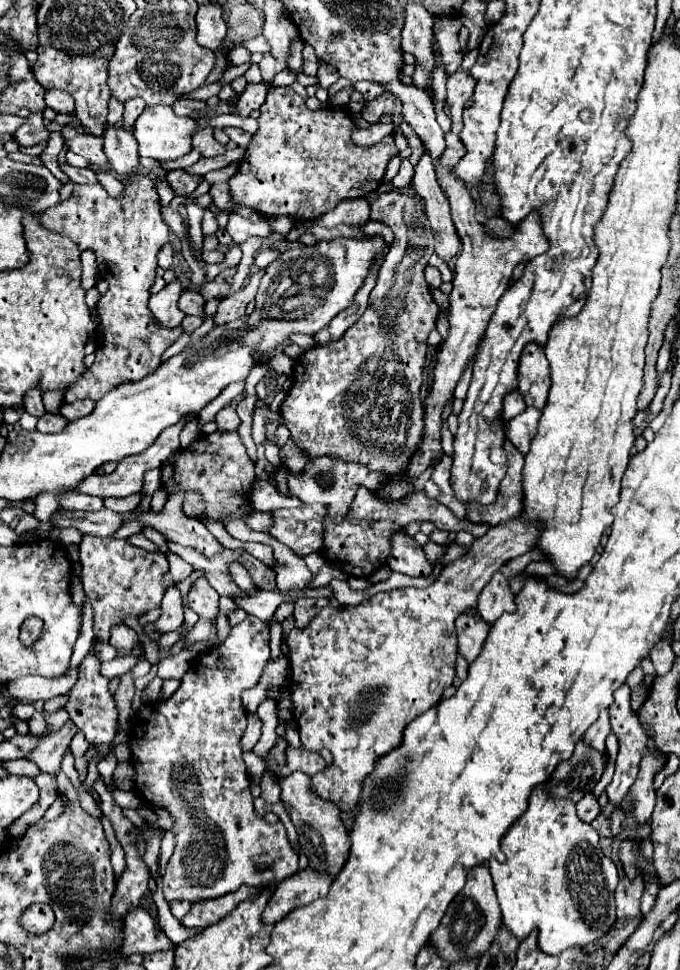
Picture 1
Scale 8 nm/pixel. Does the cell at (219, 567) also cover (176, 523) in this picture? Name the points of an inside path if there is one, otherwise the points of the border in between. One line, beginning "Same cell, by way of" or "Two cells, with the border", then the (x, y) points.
Two cells, with the border (168, 542), (180, 543), (206, 556), (220, 554), (224, 548)

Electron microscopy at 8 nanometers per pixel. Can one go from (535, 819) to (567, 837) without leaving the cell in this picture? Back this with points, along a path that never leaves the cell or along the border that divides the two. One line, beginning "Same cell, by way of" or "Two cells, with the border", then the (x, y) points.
Same cell, by way of (531, 836), (561, 839)

